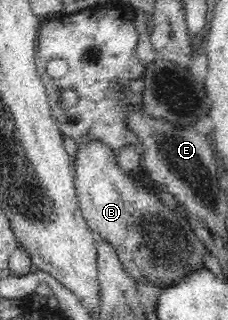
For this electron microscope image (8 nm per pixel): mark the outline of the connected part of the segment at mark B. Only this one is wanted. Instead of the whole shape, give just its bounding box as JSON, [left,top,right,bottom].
[72,142,207,292]

